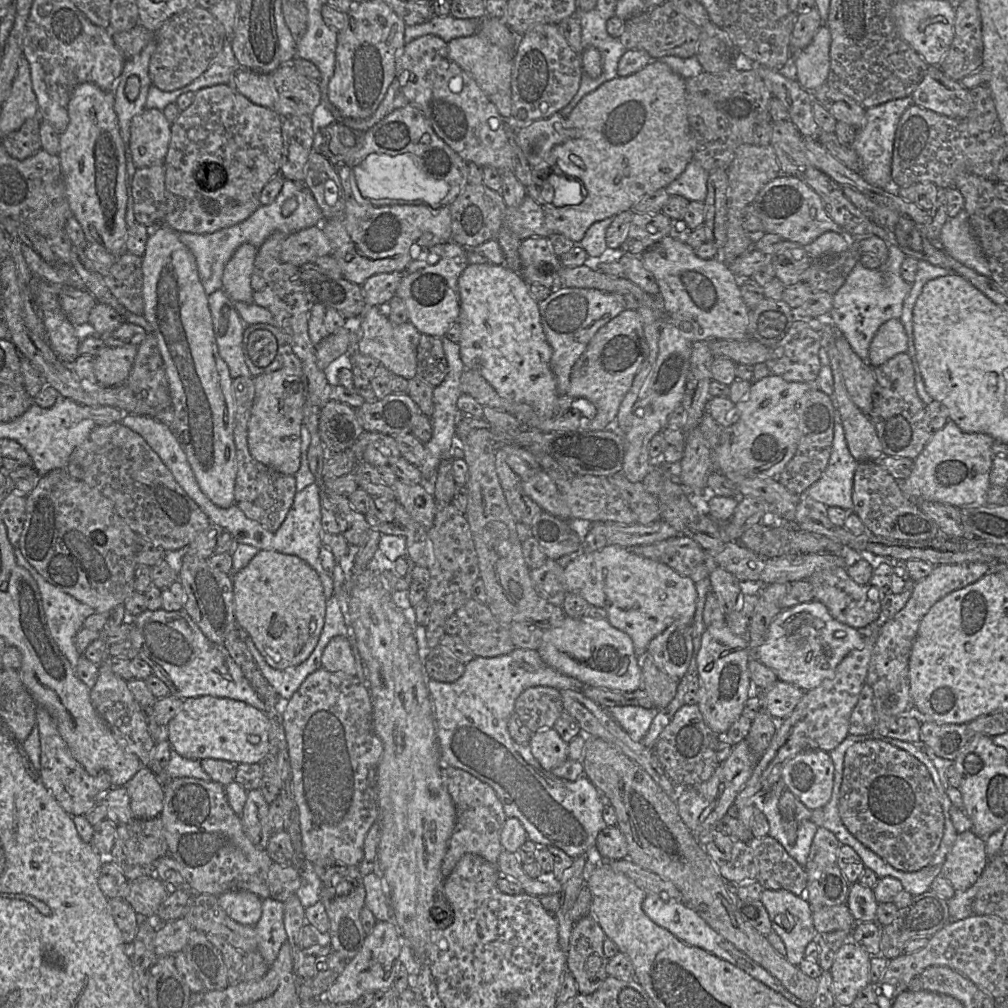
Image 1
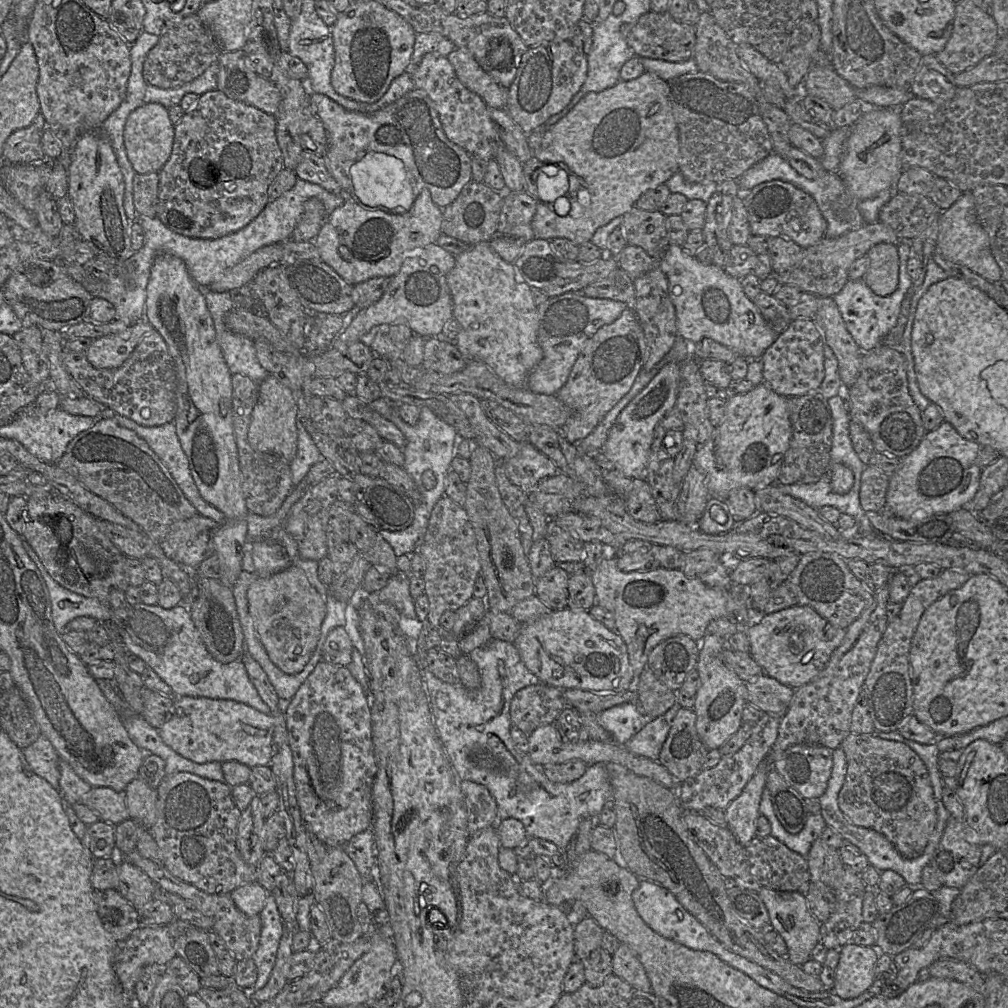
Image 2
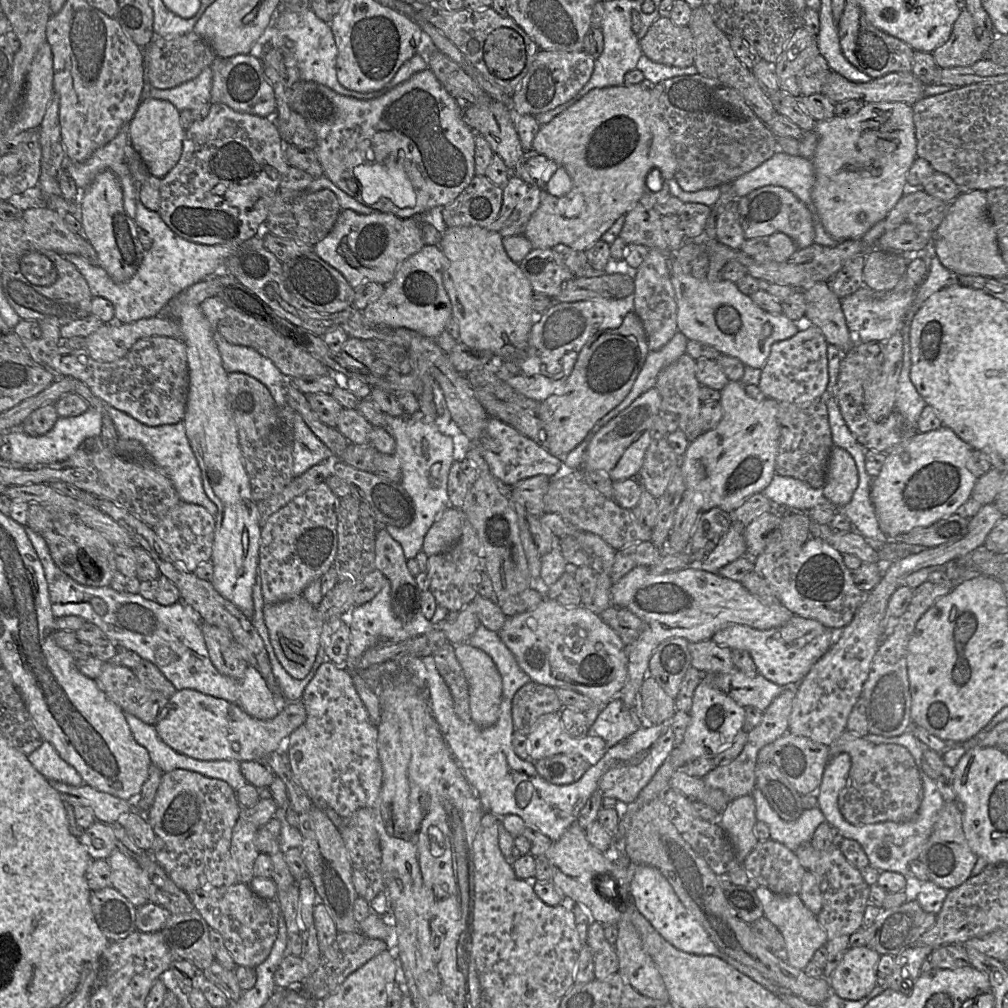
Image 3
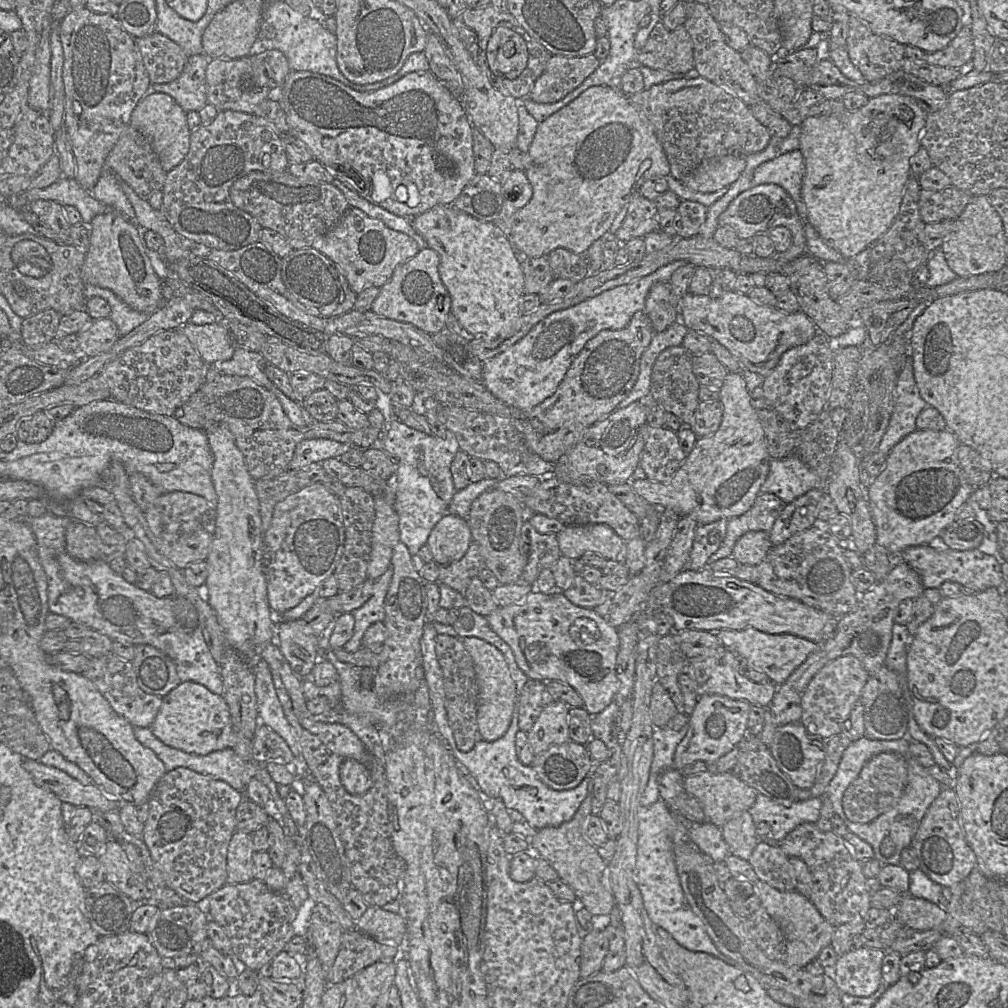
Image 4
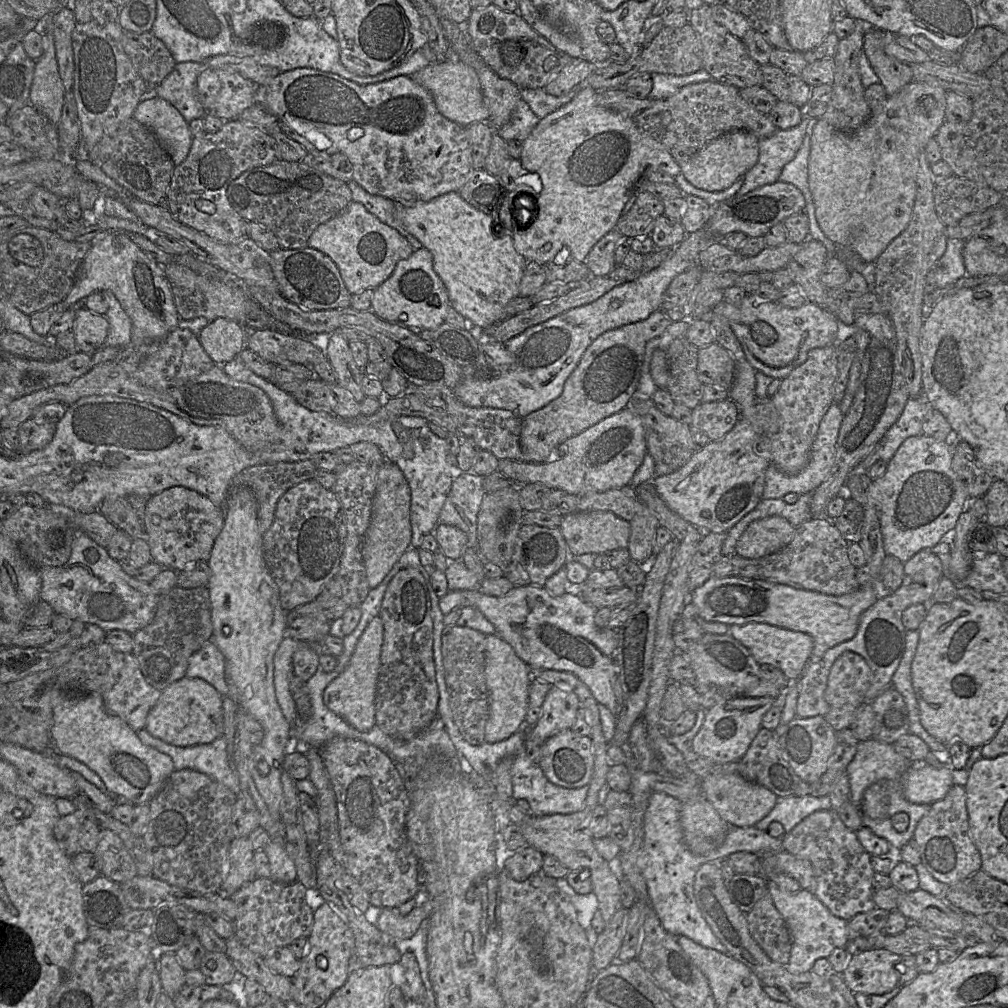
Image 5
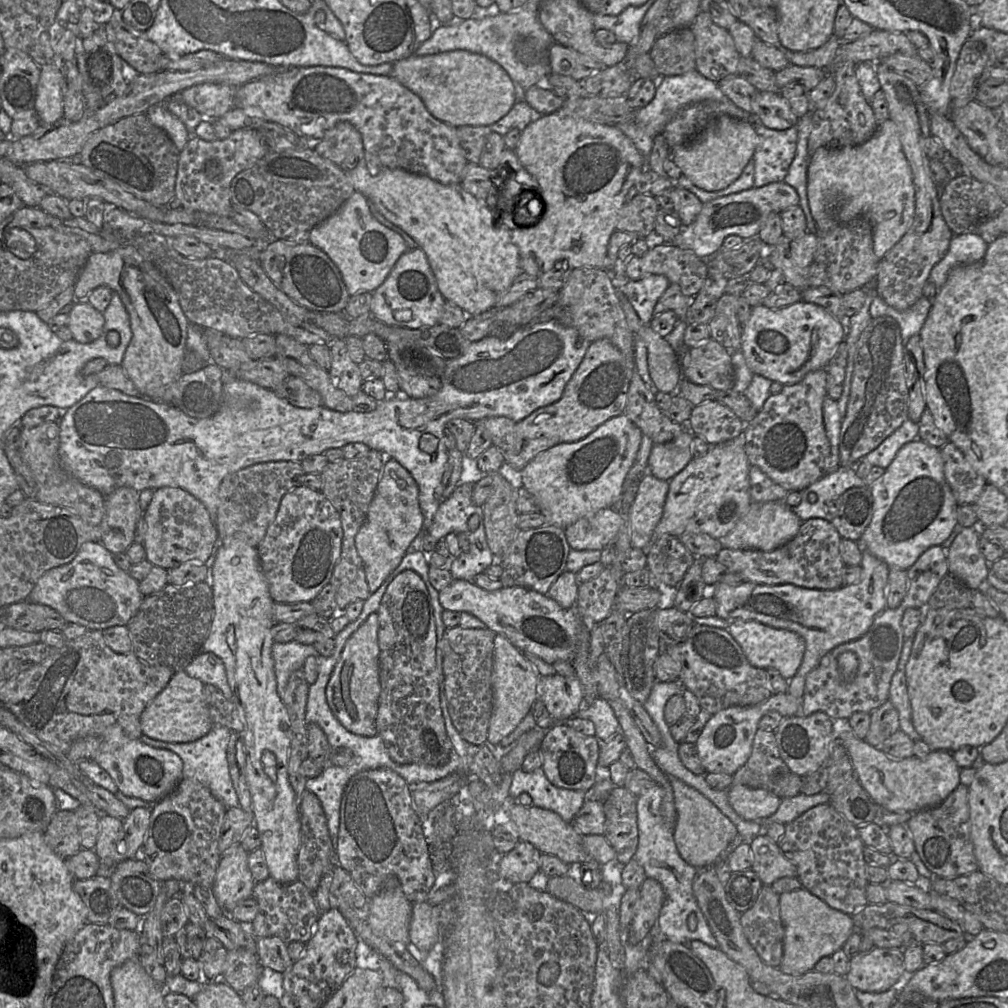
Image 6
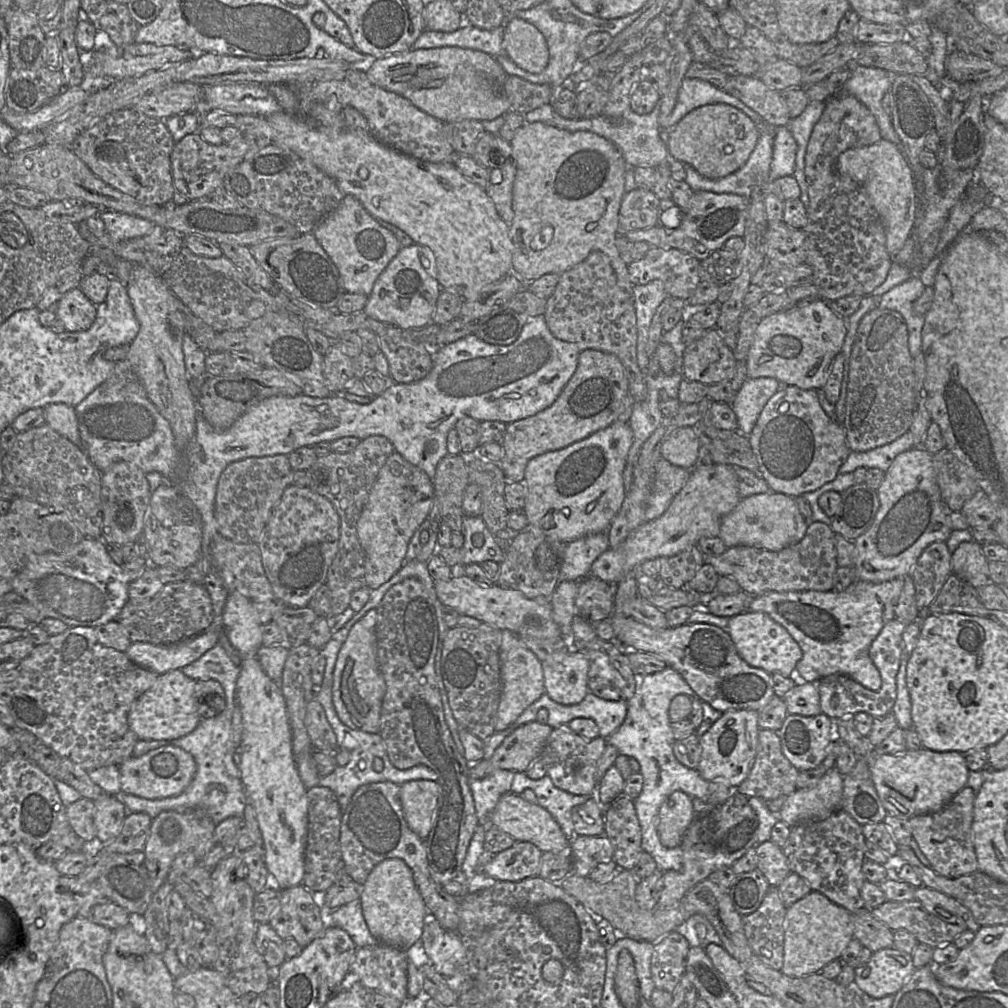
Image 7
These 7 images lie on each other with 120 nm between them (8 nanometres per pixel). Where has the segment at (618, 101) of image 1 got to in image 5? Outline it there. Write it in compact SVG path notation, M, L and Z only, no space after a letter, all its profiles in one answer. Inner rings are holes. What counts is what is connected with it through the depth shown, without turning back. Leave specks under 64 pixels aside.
M590 87L580 90L570 102L540 119L530 135L522 142L522 145L522 152L519 160L525 169L529 172L536 172L540 176L542 181L542 191L534 197L531 203L528 203L525 208L517 212L519 213L519 217L516 216L516 219L520 228L512 232L512 238L514 247L519 254L521 254L527 261L535 261L541 265L553 261L555 255L563 247L569 248L570 255L575 260L585 262L592 247L609 231L616 229L626 202L631 196L637 196L638 192L640 192L639 183L644 179L644 172L648 166L657 167L659 170L662 170L673 177L681 172L679 164L665 145L641 131L627 115L597 103L597 91Z

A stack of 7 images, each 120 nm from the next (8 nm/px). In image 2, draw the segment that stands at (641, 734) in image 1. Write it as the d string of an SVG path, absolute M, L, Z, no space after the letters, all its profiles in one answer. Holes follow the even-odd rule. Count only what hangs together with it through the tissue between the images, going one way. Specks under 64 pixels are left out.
M622 703L599 714L601 726L608 731L613 742L624 745L641 731L649 719L636 703Z

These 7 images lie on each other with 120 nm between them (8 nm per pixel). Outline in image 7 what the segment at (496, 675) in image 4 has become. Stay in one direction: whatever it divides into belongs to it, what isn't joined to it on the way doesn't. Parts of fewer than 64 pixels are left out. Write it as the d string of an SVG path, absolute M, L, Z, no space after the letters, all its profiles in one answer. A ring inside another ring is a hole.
M501 630L499 660L502 689L495 723L497 732L508 728L529 705L545 693L542 662L509 630Z

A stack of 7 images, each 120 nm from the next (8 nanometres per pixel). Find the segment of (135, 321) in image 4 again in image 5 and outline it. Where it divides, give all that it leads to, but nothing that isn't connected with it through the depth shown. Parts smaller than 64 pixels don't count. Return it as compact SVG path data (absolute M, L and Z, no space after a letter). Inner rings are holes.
M110 290L101 291L108 303L105 317L109 323L108 334L104 346L126 348L131 342L132 322L121 307L118 299Z

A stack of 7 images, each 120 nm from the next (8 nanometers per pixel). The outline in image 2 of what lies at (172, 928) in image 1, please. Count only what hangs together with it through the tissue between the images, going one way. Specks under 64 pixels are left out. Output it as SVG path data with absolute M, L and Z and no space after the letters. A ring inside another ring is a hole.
M141 925L125 941L118 943L115 973L132 1004L141 969L151 964L166 966L176 956L176 951L168 926Z

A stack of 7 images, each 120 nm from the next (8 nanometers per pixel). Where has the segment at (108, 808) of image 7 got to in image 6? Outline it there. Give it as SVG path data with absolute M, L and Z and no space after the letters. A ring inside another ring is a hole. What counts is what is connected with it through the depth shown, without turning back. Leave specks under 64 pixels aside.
M106 814L102 815L95 847L95 852L101 862L101 875L109 877L114 866L125 860L125 857L119 855L125 853L123 839L123 820Z

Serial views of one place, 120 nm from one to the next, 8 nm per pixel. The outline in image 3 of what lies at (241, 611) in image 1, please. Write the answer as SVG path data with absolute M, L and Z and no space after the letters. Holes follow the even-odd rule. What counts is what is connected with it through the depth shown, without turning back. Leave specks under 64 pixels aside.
M300 594L279 603L265 604L263 616L277 659L291 677L304 679L315 661L325 622L317 608Z

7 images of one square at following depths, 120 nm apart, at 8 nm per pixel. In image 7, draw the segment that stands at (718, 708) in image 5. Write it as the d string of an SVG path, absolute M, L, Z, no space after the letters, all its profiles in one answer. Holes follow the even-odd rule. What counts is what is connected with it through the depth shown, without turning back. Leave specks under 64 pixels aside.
M817 683L796 684L782 699L788 714L817 716L822 713ZM747 709L728 710L722 713L721 717L700 737L701 758L697 771L705 780L721 782L736 789L747 778L757 754L758 733L760 730L758 720L758 711Z

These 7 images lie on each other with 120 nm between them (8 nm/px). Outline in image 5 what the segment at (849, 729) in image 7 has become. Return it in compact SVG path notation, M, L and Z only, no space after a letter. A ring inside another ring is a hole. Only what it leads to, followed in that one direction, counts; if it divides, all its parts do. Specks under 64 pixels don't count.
M924 763L913 765L901 776L903 795L914 804L933 804L943 799L954 785L950 766L935 768Z

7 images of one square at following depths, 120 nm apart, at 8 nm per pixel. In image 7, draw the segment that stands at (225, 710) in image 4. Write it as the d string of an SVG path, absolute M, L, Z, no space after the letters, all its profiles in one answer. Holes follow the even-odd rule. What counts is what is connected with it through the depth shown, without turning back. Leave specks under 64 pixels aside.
M181 669L157 677L153 685L139 696L128 712L128 724L138 740L171 740L191 733L201 718L195 696L195 682Z

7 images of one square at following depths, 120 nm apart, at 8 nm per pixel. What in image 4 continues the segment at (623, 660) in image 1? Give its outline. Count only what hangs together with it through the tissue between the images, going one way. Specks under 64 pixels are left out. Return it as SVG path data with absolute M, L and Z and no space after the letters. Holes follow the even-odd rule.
M533 590L521 601L500 607L485 616L494 632L512 649L518 667L530 680L557 680L569 684L582 697L584 708L591 714L601 713L614 701L619 689L617 656L620 646L616 627L591 608L574 605L563 591L543 593Z

